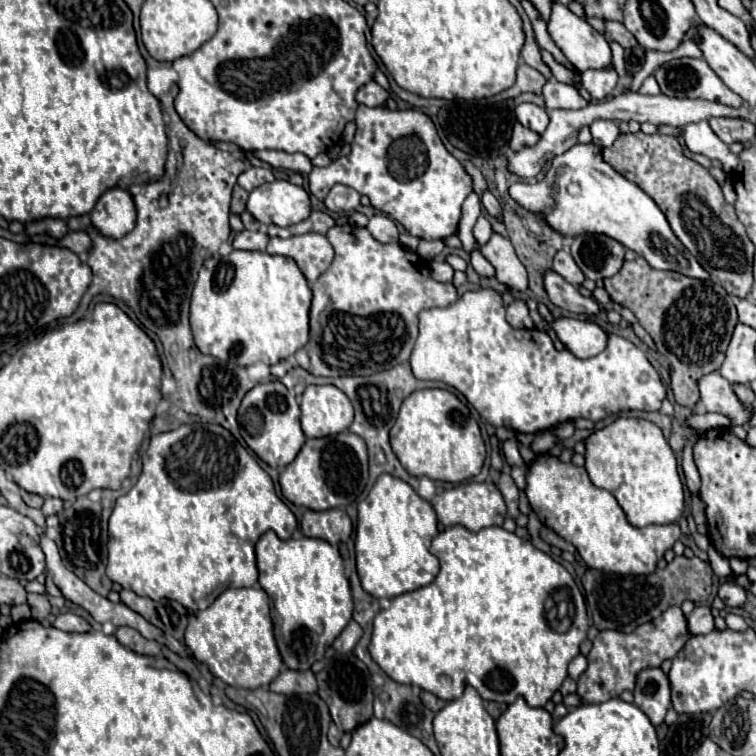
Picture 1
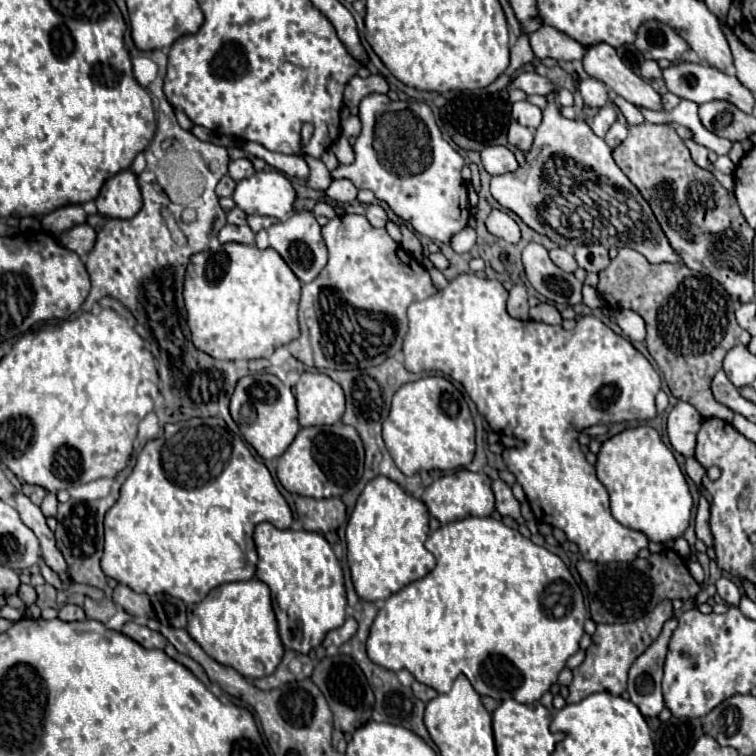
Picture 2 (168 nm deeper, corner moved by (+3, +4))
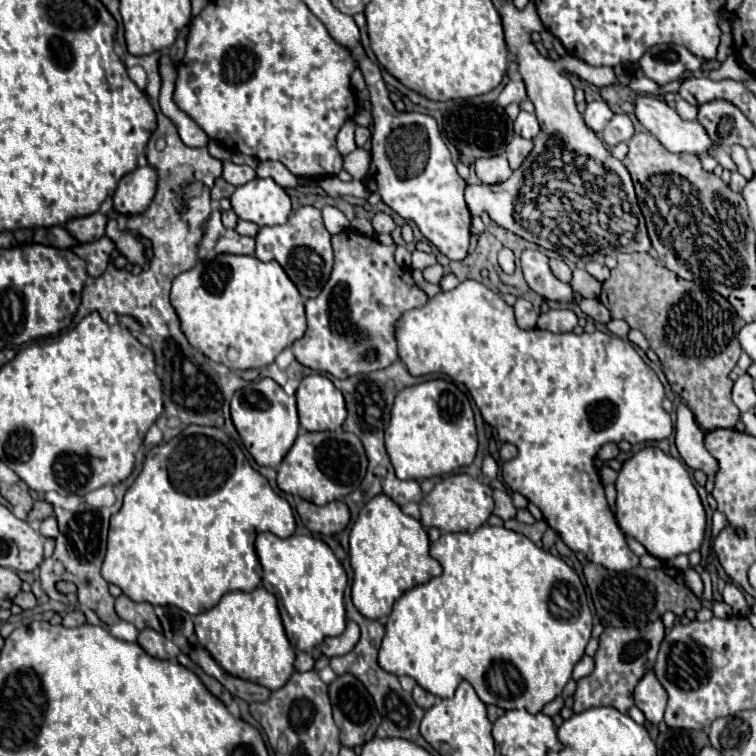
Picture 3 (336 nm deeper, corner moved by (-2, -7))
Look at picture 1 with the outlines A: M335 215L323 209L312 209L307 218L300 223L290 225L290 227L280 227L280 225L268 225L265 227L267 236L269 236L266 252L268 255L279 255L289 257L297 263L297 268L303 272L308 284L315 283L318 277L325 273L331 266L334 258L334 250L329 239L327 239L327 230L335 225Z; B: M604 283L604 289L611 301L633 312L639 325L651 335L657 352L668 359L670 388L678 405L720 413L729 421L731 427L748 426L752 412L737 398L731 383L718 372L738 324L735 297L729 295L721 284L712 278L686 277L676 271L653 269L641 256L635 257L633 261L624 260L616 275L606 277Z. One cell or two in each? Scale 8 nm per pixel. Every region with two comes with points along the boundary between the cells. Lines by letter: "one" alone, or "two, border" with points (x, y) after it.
A: two, border (325, 234), (309, 231), (288, 237), (275, 235), (270, 238)
B: two, border (717, 372), (707, 373), (697, 383), (699, 406)

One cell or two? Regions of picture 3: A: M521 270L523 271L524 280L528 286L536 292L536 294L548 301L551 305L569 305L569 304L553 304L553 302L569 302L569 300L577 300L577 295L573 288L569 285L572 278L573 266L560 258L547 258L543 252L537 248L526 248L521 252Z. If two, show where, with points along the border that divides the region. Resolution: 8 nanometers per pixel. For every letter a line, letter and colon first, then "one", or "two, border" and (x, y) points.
A: two, border (550, 259), (547, 262), (550, 271), (557, 278), (568, 283)

